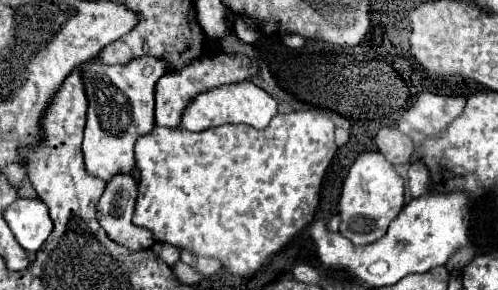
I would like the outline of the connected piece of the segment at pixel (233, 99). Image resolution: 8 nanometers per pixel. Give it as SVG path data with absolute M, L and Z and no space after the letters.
M237 83L237 85L223 85L221 89L213 89L209 93L201 93L201 97L197 97L197 101L193 101L193 105L189 105L189 109L185 109L185 117L183 117L183 129L187 131L207 131L225 123L233 123L233 125L249 125L255 129L265 129L269 125L269 121L275 117L277 113L277 101L265 93L261 87L257 87L255 83Z

